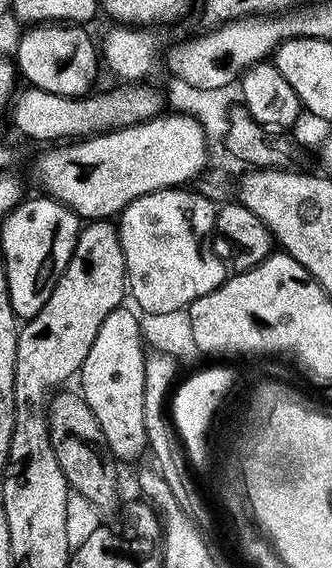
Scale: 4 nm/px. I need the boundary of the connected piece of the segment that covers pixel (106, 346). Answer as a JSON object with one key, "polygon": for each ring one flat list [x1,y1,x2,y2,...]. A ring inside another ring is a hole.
{"polygon":[[125,309,113,310,103,320,95,344,91,344,91,352,87,352,87,360,83,360,79,371,79,393,91,412,95,412,109,452,117,460,137,458,147,450,143,426,144,372,139,368,139,356,137,360,138,315]]}

